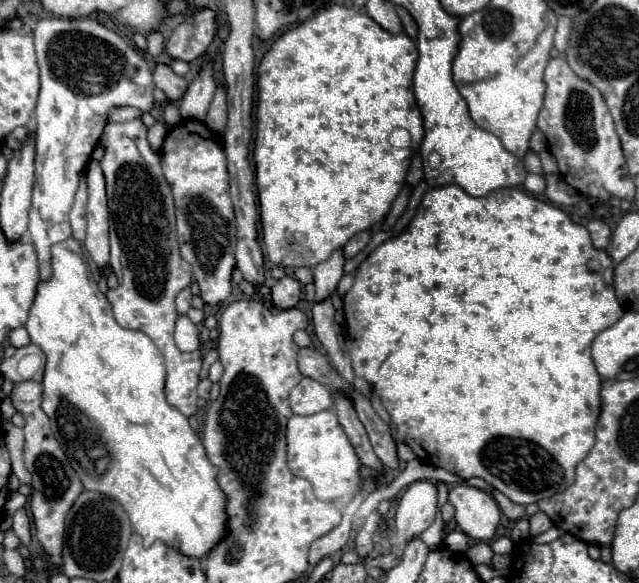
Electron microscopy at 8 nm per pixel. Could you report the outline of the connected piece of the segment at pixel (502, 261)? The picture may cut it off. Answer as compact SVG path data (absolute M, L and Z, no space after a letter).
M451 184L429 188L407 230L385 240L359 266L357 284L349 296L353 298L355 320L361 328L359 338L353 340L349 350L353 370L373 386L373 392L381 398L397 428L397 440L411 446L421 462L457 472L461 478L483 478L499 488L511 502L523 506L549 498L573 484L577 462L583 460L595 444L595 426L599 418L601 376L593 366L591 342L601 330L613 326L623 316L623 308L613 290L613 262L607 252L593 248L585 226L573 224L563 210L529 196L519 188L499 188L481 198L473 198Z

